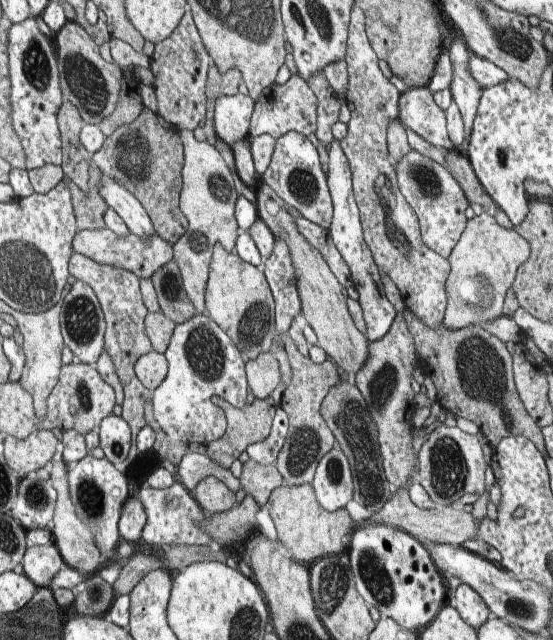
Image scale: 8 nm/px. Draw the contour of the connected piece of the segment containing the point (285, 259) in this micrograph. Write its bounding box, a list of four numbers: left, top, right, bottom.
[265,240,302,336]

